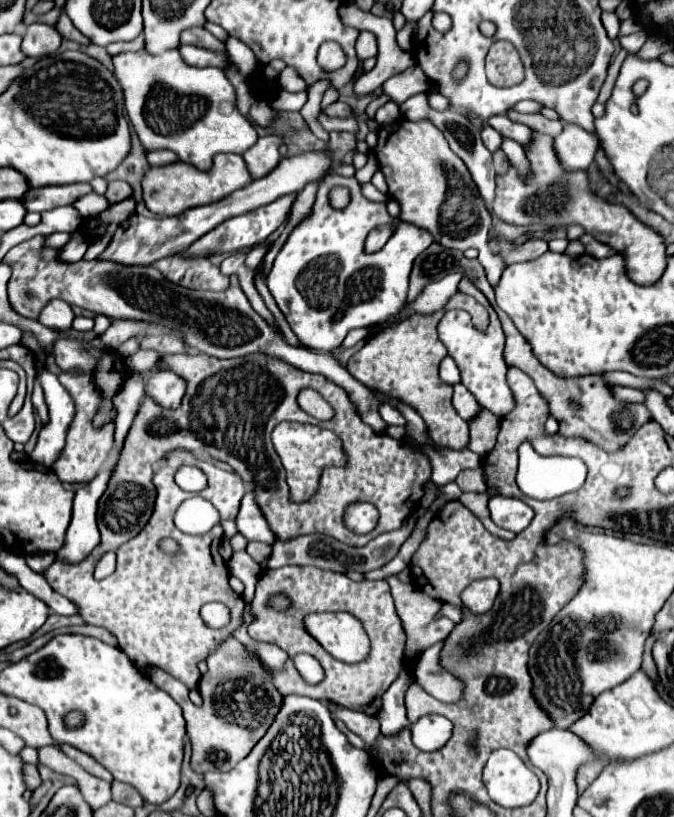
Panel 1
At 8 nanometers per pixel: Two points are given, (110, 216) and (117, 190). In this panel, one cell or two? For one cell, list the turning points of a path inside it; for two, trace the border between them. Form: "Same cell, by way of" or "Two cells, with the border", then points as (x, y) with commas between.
Two cells, with the border (110, 206), (114, 205), (115, 203), (120, 203), (121, 201), (127, 200), (129, 197), (132, 196)

